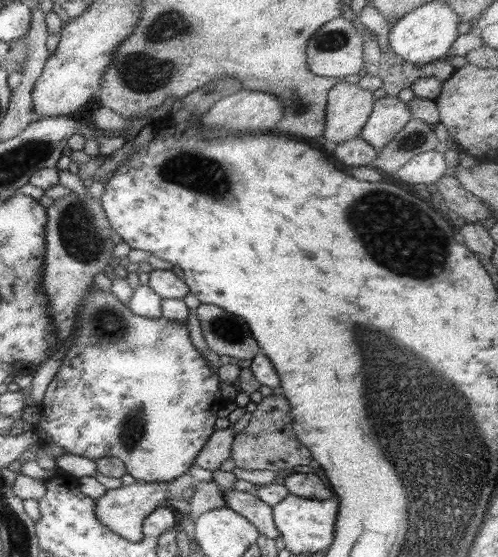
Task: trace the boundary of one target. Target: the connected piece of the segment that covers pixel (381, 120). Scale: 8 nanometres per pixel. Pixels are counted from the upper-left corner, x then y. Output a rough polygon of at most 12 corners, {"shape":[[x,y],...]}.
{"shape":[[381,95],[358,135],[381,149],[411,119],[409,106]]}

